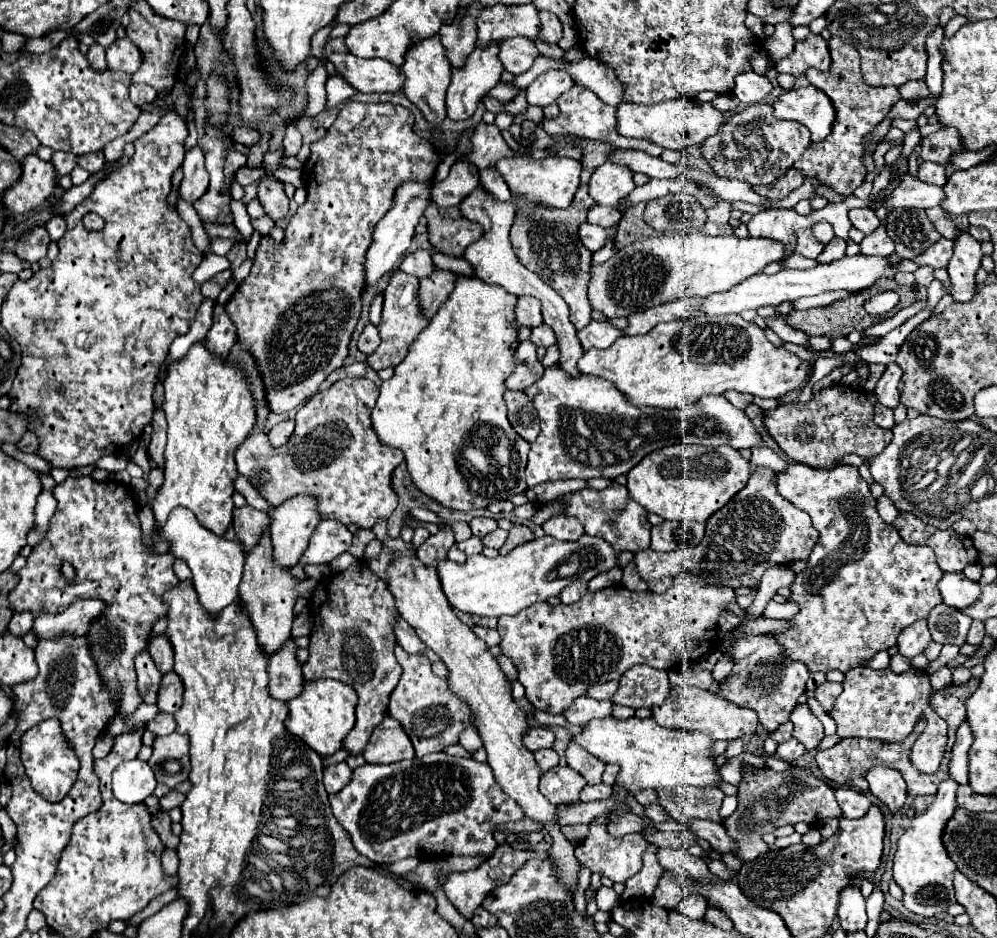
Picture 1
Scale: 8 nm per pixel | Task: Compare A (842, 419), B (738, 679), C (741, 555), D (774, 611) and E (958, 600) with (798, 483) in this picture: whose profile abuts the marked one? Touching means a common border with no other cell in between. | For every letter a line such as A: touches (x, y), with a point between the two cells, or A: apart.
A: touches (812, 466)
B: touches (788, 656)
C: touches (803, 510)
D: touches (797, 607)
E: touches (938, 588)

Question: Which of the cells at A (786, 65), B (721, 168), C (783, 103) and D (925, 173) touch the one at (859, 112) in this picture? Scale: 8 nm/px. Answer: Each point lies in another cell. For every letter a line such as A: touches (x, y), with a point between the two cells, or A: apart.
A: touches (818, 68)
B: touches (802, 154)
C: touches (833, 110)
D: apart

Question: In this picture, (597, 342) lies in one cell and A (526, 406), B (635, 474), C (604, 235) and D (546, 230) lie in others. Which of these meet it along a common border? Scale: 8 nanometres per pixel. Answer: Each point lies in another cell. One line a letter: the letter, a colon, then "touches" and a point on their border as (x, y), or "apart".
A: apart
B: apart
C: apart
D: touches (584, 326)

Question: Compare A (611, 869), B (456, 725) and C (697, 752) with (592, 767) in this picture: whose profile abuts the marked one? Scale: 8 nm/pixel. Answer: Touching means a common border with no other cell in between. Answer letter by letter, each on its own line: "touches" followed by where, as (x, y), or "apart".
A: apart
B: apart
C: touches (589, 751)

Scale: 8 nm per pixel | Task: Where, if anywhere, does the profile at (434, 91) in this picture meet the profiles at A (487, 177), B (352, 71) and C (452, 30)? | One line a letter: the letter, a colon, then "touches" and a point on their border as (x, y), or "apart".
A: apart
B: touches (404, 78)
C: touches (445, 52)

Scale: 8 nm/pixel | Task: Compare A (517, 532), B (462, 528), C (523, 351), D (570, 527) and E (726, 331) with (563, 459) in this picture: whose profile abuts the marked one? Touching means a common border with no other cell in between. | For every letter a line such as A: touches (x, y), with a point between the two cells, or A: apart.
A: apart
B: apart
C: touches (535, 381)
D: apart
E: touches (641, 405)

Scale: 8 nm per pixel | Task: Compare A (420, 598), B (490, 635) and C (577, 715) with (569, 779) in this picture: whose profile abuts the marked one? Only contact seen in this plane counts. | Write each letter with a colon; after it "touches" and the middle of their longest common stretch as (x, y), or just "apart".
A: touches (543, 795)
B: apart
C: apart

